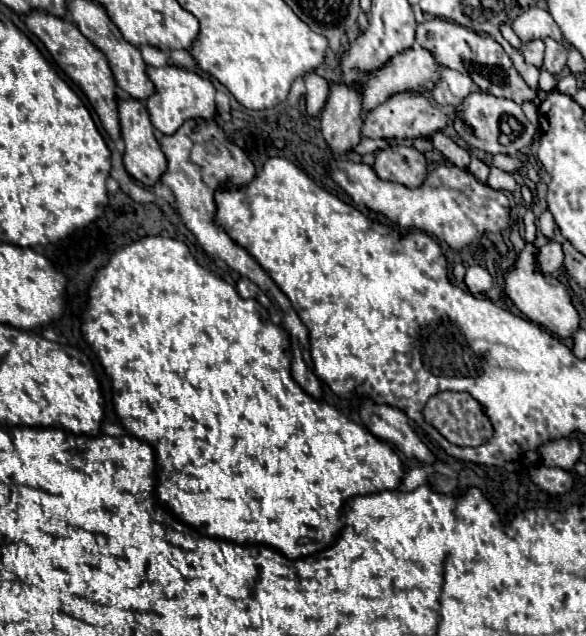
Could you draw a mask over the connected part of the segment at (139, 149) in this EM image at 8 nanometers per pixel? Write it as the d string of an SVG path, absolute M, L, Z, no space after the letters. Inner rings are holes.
M118 98L118 112L120 112L120 126L122 126L122 140L126 144L124 152L124 166L128 174L142 182L144 186L160 186L160 178L166 172L166 156L162 154L160 142L156 138L154 126L150 122L148 108L142 100L132 100L132 98Z

